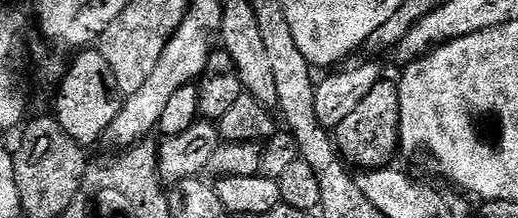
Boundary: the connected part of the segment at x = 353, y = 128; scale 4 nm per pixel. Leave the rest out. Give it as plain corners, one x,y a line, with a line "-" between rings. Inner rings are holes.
382,79
371,87
371,91
363,98
363,103
339,123
335,130
335,140
338,150
343,154
344,160
358,170
384,169
394,164
393,156
398,156
401,136
399,91
396,84
389,79

